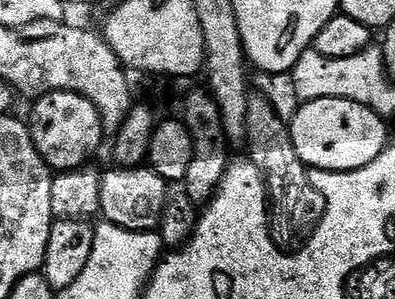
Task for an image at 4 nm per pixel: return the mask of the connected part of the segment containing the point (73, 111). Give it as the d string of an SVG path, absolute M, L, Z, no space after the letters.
M49 91L35 103L38 104L28 118L28 126L32 141L44 162L58 173L87 166L104 140L102 118L96 105L71 91Z

